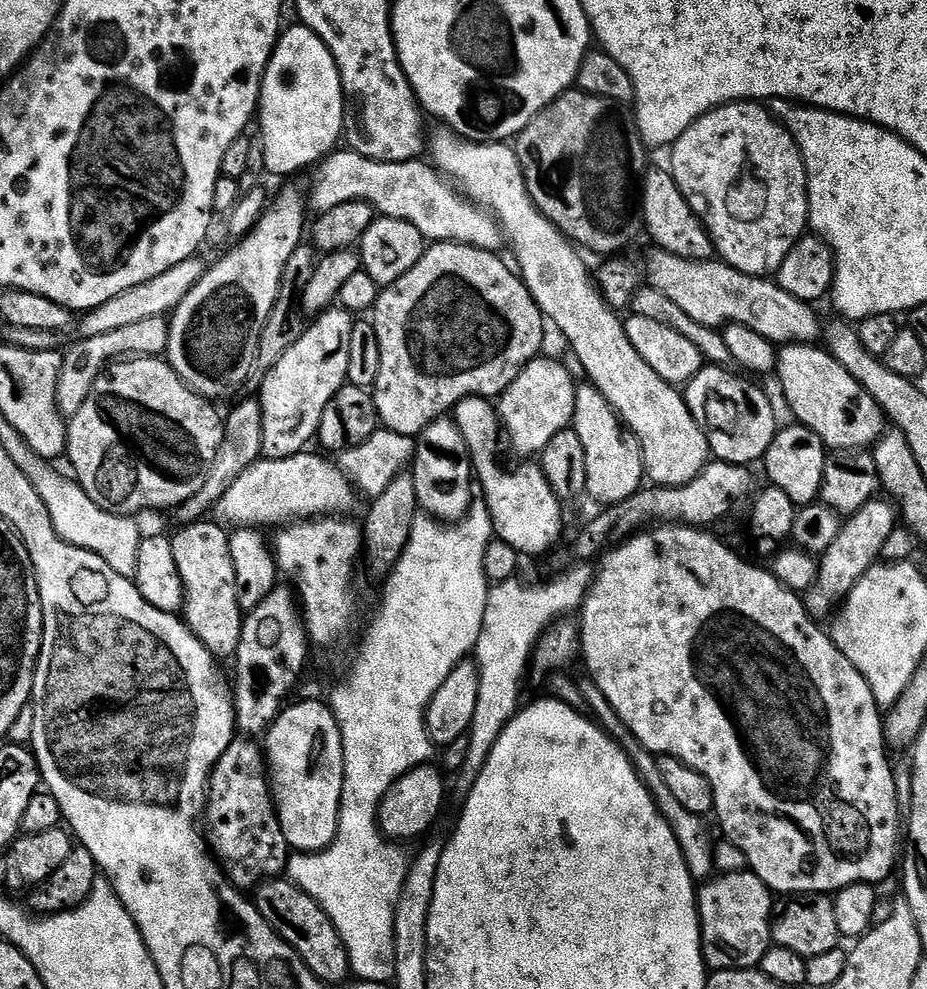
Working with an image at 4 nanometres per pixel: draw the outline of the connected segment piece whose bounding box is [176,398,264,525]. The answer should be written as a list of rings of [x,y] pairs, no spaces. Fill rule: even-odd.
[[[259,399],[244,400],[229,416],[224,420],[224,441],[222,446],[218,446],[218,454],[214,458],[214,466],[210,466],[210,474],[206,478],[206,482],[202,486],[202,490],[198,490],[198,494],[194,494],[185,504],[179,505],[176,514],[179,514],[181,525],[195,524],[197,520],[203,519],[209,515],[208,511],[213,511],[216,505],[226,494],[226,490],[230,490],[230,486],[234,486],[234,482],[238,482],[238,478],[242,478],[242,474],[246,474],[246,470],[254,461],[261,459],[264,447],[262,446],[262,410],[260,409]]]

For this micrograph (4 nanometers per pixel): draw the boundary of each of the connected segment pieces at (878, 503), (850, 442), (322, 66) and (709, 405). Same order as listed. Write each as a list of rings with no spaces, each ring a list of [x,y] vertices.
[[[874,498],[862,510],[847,517],[840,525],[838,538],[834,538],[830,550],[826,550],[818,560],[816,583],[812,585],[806,596],[808,611],[813,617],[821,618],[832,607],[839,605],[852,593],[854,586],[870,570],[881,557],[882,546],[886,546],[886,538],[898,527],[898,512],[887,499]]]
[[[790,344],[778,352],[778,377],[797,421],[822,438],[825,449],[868,450],[886,431],[886,417],[876,400],[831,352],[810,344]]]
[[[288,26],[280,33],[276,49],[268,60],[264,77],[260,83],[260,103],[258,105],[258,135],[264,147],[264,171],[276,176],[292,176],[303,168],[311,169],[337,151],[339,142],[345,135],[344,126],[344,84],[340,80],[334,55],[326,42],[303,26]]]
[[[705,366],[695,378],[686,385],[686,399],[688,409],[698,426],[706,434],[711,455],[717,460],[724,460],[728,464],[751,465],[752,460],[759,461],[768,453],[768,447],[772,445],[772,439],[776,437],[778,423],[776,424],[776,412],[768,401],[768,396],[760,388],[755,388],[743,375],[735,376],[728,372],[724,366]]]

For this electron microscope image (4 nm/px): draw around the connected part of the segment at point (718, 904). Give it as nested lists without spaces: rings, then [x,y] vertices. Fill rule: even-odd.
[[[750,870],[723,873],[709,879],[698,892],[700,947],[704,949],[705,965],[718,972],[755,969],[770,947],[773,903],[774,896],[769,885],[764,884],[762,878],[755,876]]]

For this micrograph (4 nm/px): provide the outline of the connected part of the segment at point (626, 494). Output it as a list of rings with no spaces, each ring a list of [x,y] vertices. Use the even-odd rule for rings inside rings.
[[[584,382],[576,389],[576,405],[572,424],[578,438],[582,438],[582,450],[586,450],[586,492],[600,503],[600,506],[621,504],[635,492],[640,491],[646,480],[644,459],[640,456],[640,444],[634,433],[628,431],[613,410],[608,399],[590,382]]]

